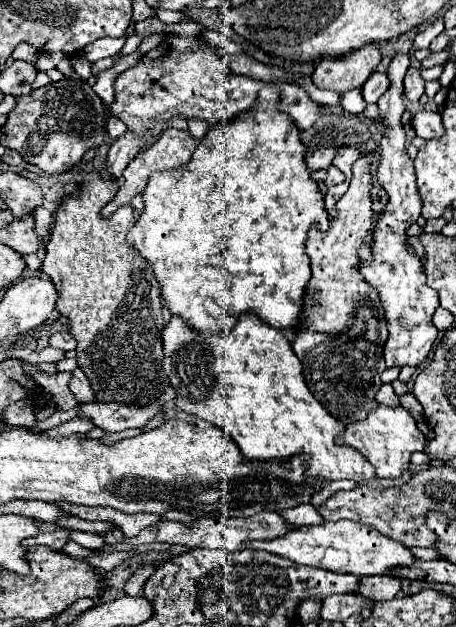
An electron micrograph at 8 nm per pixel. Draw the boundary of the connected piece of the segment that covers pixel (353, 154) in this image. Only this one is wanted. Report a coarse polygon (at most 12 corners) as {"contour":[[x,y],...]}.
{"contour":[[336,149],[334,165],[350,179],[358,149]]}

